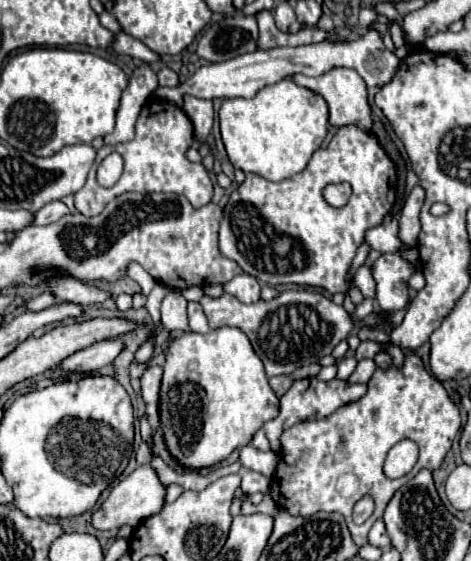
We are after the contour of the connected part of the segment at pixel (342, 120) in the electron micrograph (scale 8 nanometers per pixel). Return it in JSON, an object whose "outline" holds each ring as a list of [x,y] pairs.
{"outline":[[[331,68],[331,72],[325,72],[323,76],[303,76],[303,74],[295,74],[291,76],[291,80],[299,86],[305,86],[317,94],[321,94],[325,98],[325,102],[329,104],[329,122],[337,128],[345,126],[345,124],[359,124],[361,130],[371,130],[371,110],[369,110],[369,102],[367,102],[367,86],[363,84],[363,78],[351,70],[351,68]]]}

